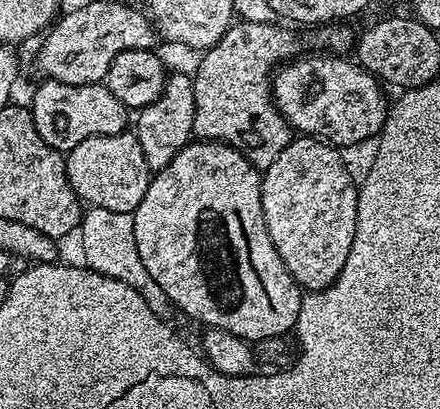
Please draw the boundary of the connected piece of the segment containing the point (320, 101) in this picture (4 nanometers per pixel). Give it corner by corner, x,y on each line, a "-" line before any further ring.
324,56
328,58
297,57
275,71
272,80
272,98
281,116
287,120
293,131
304,136
321,139
337,148
356,146
367,138
375,139
384,122
388,119
389,99
384,99
381,83
373,78
363,66
344,56

